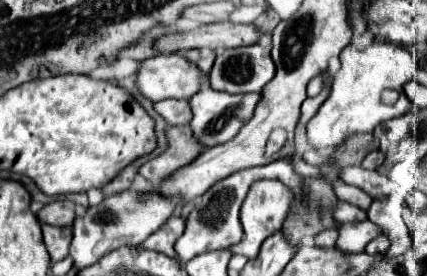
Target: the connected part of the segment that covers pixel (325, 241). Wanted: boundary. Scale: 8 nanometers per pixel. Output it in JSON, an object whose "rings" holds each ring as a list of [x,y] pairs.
{"rings":[[[335,223],[331,229],[325,229],[321,233],[315,235],[315,245],[317,247],[333,247],[337,243],[337,237],[339,237],[339,227],[341,223]]]}

